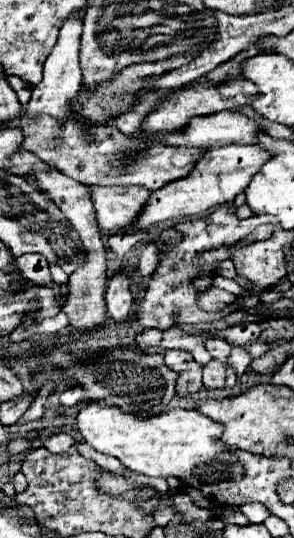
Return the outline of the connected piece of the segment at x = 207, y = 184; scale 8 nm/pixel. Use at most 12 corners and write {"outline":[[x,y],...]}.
{"outline":[[207,150],[187,178],[147,200],[135,228],[233,202],[271,154]]}

